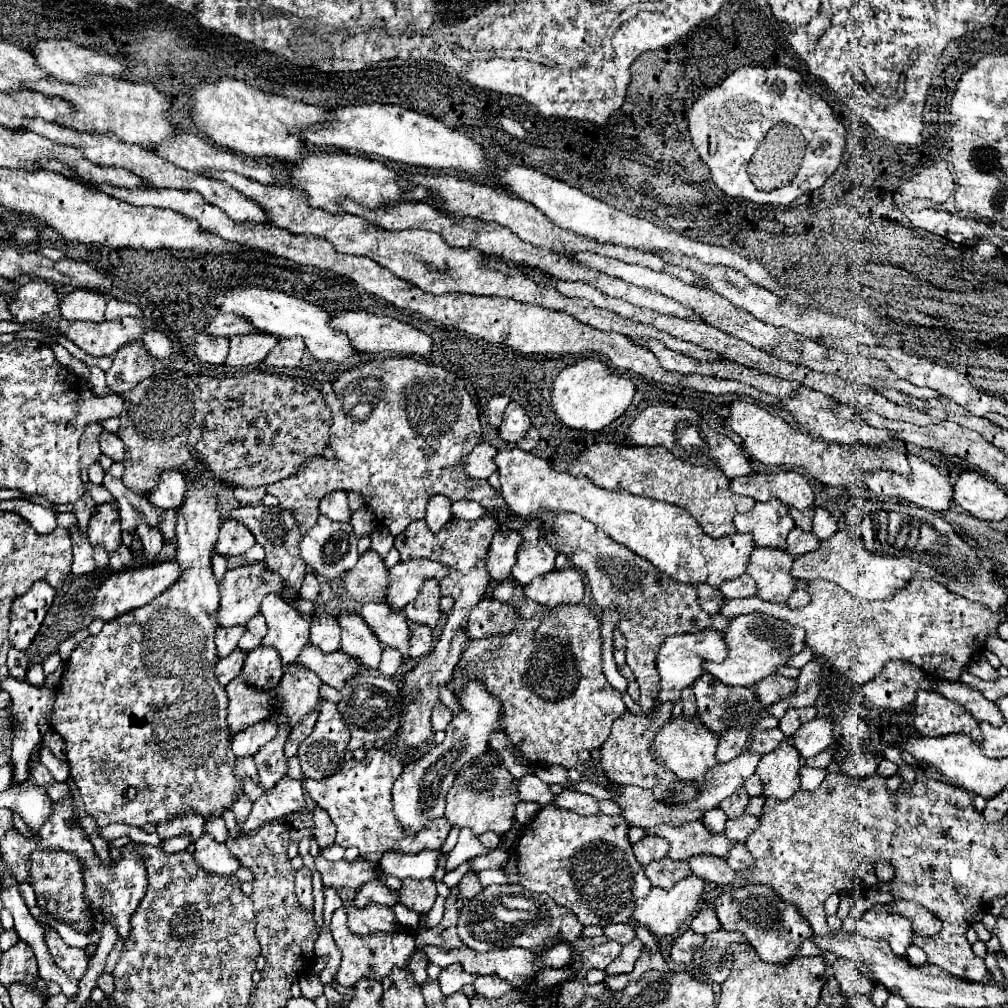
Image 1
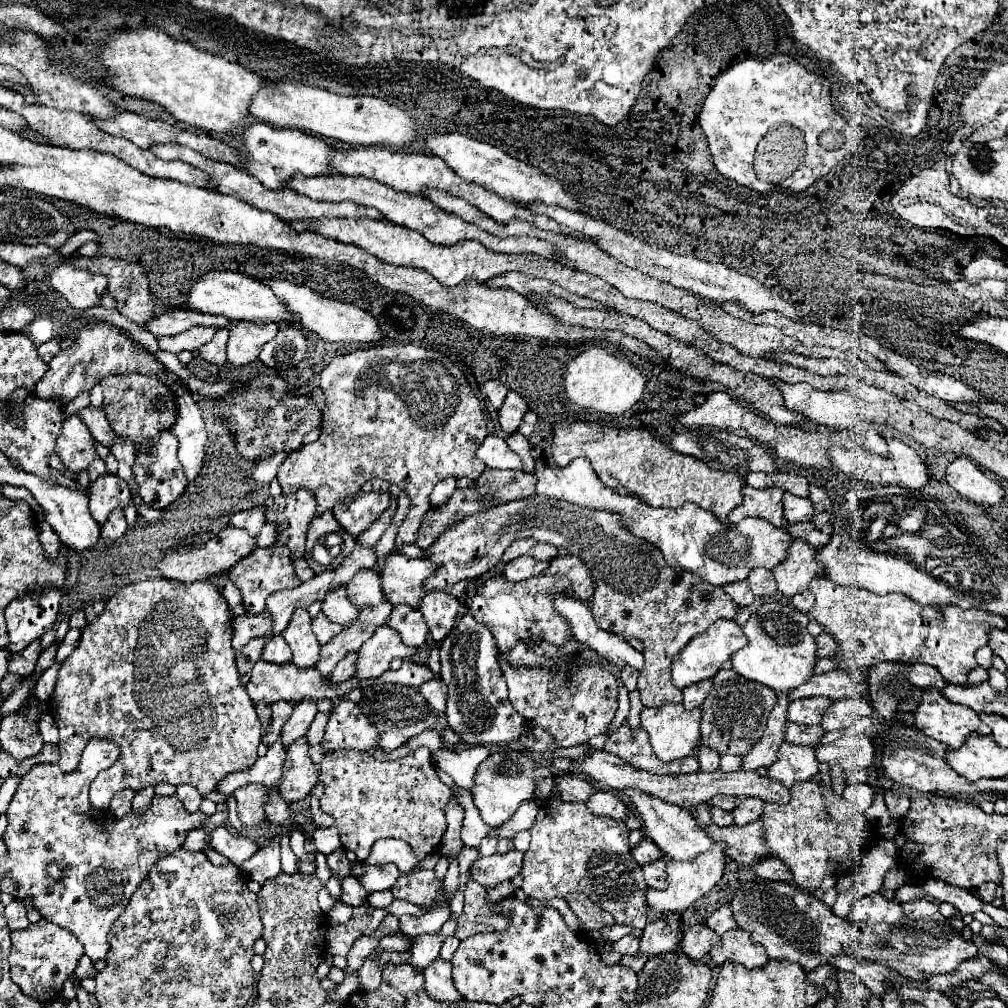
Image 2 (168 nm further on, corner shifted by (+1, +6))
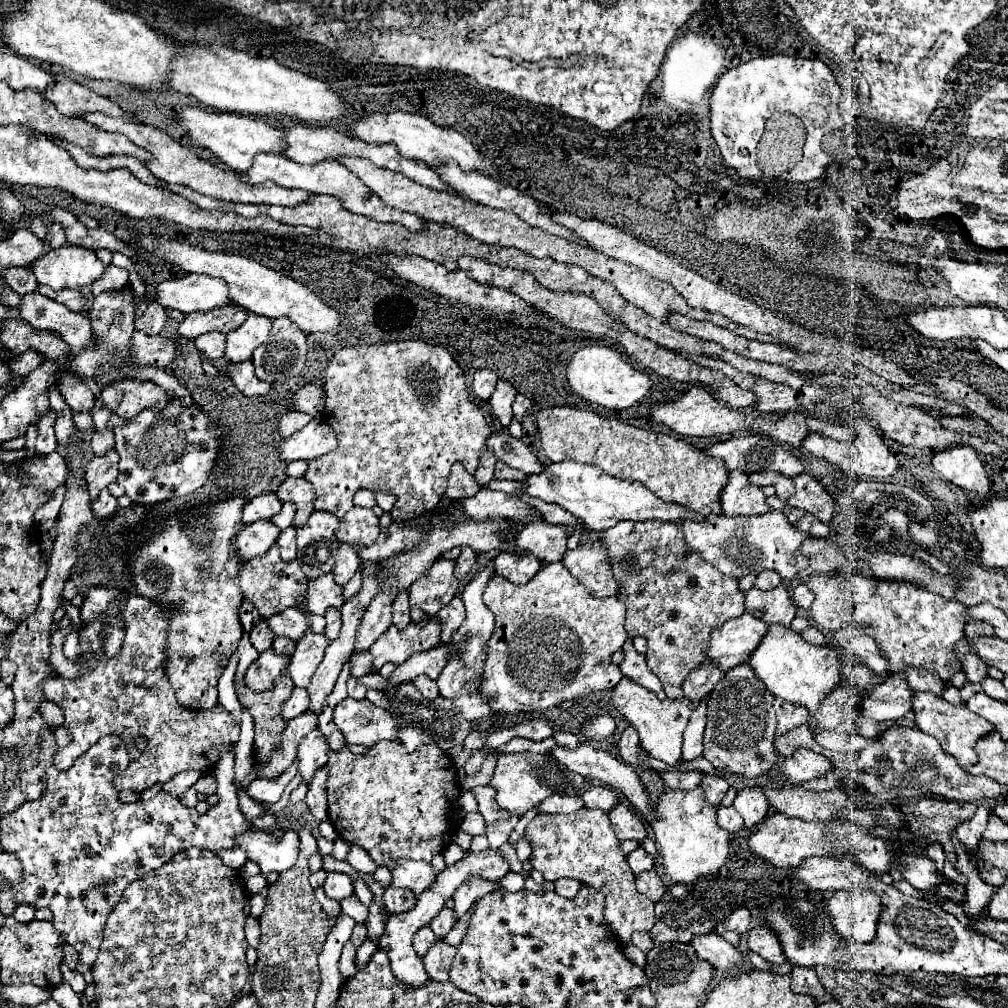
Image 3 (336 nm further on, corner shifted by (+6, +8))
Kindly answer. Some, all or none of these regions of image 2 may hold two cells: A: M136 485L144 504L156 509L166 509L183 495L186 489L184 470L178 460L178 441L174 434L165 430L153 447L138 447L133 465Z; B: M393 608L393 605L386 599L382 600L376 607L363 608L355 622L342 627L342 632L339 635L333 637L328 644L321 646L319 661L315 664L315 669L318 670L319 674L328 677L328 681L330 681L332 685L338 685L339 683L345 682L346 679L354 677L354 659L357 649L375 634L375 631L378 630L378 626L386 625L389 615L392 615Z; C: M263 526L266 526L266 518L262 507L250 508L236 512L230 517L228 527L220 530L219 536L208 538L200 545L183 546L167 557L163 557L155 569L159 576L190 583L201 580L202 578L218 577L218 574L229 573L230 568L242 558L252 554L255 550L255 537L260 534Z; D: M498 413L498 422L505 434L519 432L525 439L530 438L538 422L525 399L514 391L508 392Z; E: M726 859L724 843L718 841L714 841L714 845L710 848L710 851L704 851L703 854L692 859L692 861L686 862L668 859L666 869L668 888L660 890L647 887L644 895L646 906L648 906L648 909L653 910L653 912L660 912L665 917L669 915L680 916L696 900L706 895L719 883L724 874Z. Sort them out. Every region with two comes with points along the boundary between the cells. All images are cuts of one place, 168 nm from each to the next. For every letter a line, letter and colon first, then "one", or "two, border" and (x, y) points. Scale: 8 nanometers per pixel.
A: one
B: two, border (355, 651), (351, 651), (328, 676)
C: two, border (228, 527), (241, 527), (254, 537)
D: two, border (529, 408), (518, 425), (518, 431)
E: one

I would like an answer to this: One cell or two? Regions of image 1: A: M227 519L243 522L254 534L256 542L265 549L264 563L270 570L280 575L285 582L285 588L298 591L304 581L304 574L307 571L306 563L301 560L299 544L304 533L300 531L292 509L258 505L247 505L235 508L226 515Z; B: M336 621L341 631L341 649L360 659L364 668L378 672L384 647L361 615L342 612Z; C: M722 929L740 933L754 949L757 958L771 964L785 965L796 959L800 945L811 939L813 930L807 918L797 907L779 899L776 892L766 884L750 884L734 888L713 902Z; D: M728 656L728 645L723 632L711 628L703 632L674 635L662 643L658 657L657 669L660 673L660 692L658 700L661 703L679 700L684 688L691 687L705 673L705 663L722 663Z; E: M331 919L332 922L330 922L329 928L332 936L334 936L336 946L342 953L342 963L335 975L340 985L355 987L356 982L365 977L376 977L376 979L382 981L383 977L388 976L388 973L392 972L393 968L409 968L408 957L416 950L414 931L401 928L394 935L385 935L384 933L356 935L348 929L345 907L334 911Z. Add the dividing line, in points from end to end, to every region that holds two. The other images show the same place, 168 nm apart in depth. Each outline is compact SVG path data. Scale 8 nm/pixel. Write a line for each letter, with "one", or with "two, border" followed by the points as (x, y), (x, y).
A: one
B: one
C: one
D: one
E: one

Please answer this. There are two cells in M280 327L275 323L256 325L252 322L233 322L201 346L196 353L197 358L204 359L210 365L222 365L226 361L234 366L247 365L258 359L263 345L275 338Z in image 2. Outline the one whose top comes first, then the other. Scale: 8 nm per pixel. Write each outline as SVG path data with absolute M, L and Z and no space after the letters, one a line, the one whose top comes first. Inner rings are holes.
M233 322L229 326L227 361L234 366L242 366L258 359L263 345L275 338L280 327L275 323L256 325L252 322Z
M229 327L220 329L207 344L197 351L197 358L204 359L210 365L222 365L227 361L226 346L229 339Z

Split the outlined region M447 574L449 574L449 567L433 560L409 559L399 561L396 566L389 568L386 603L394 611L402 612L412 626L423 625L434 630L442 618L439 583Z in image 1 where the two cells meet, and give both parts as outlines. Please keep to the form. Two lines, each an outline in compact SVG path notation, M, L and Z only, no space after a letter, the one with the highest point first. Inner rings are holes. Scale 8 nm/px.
M409 559L399 561L396 566L389 568L389 585L387 589L388 606L394 611L402 612L408 603L413 602L418 597L420 589L427 580L437 580L438 583L449 574L449 567L429 559Z
M427 580L420 589L416 600L408 603L402 610L412 626L423 625L434 630L442 618L440 611L441 592L437 580Z

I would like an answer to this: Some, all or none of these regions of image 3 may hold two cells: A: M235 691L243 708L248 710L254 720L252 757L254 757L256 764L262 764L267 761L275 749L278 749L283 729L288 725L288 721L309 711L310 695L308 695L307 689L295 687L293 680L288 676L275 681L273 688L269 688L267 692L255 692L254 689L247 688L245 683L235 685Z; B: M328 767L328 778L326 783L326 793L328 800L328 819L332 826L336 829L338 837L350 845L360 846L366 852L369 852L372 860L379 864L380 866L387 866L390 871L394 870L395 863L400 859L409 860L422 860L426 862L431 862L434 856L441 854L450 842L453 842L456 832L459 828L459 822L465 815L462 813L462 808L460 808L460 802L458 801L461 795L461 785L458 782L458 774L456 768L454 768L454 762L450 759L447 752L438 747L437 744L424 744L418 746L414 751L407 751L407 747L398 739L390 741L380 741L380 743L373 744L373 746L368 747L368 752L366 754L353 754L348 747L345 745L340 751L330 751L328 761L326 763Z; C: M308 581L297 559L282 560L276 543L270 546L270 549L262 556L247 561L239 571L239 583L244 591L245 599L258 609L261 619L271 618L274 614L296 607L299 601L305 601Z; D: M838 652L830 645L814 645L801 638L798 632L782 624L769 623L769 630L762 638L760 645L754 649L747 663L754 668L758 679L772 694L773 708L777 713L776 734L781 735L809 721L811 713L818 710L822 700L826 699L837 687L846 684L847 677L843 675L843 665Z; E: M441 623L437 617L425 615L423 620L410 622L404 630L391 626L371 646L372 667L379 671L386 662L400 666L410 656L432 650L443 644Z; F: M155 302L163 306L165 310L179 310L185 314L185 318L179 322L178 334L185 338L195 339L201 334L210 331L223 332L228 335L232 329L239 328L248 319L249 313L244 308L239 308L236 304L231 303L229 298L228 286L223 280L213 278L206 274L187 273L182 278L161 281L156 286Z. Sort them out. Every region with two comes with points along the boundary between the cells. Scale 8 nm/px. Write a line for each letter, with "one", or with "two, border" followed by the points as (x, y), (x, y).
A: two, border (295, 687), (281, 704), (281, 712), (288, 720)
B: one
C: one
D: two, border (774, 698), (776, 696), (794, 703), (801, 703), (810, 713)
E: one
F: two, border (231, 303), (212, 307), (207, 311), (192, 311), (185, 314)

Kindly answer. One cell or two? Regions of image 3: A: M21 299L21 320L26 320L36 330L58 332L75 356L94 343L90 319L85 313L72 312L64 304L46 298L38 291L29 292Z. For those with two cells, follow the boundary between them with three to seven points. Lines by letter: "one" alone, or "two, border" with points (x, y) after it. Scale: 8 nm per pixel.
A: one

